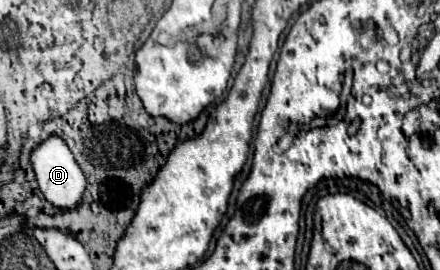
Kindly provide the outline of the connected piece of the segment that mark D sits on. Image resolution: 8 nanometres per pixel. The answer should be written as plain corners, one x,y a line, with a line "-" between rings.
50,135
42,143
38,143
30,153
30,161
32,161
34,173
36,173
36,181
38,181
40,191
44,193
44,197
54,207
72,209
72,207
80,205
84,189
86,189
86,179
84,179
84,173
82,173
80,165
76,163
70,147
66,145
66,141
62,137

